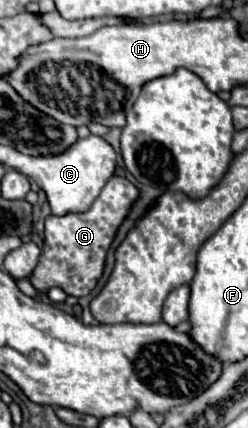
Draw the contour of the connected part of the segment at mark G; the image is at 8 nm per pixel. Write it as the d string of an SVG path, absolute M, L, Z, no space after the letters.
M113 175L101 189L99 197L93 201L89 211L49 215L45 219L45 239L37 267L27 277L35 287L37 295L43 297L51 287L61 287L67 295L85 297L95 287L103 275L109 245L113 243L117 229L129 215L131 205L137 201L139 189L125 177Z

